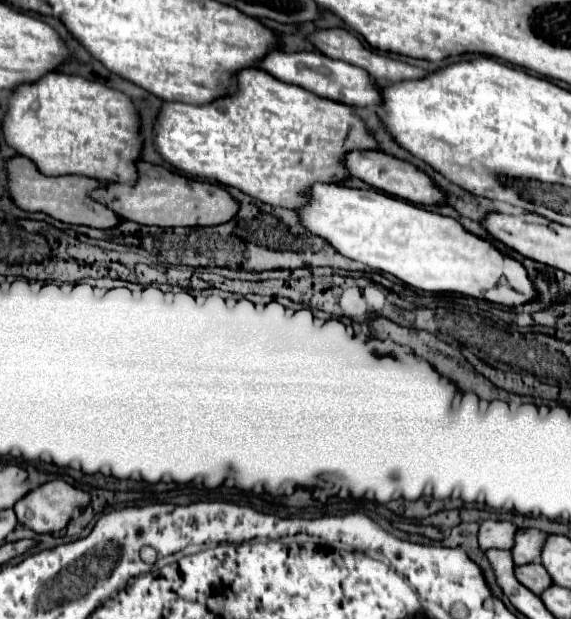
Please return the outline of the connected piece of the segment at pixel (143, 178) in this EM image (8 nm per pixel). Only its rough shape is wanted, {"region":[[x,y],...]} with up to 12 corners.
{"region":[[138,163],[140,179],[92,193],[122,219],[156,227],[228,223],[222,187]]}

